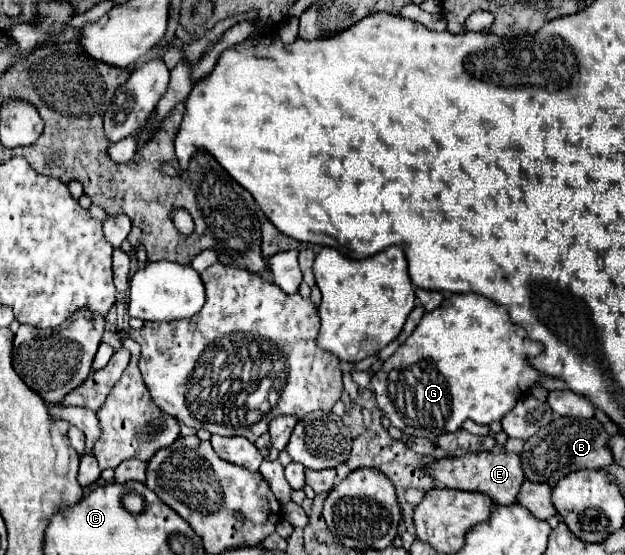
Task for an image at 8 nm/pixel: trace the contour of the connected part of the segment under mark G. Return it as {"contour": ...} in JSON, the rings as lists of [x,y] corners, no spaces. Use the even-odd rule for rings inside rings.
{"contour":[[[472,292],[452,294],[442,306],[422,316],[416,330],[374,374],[372,388],[378,408],[390,418],[392,426],[408,436],[436,440],[444,432],[458,430],[468,418],[478,424],[492,424],[510,412],[518,396],[538,378],[538,370],[526,362],[526,356],[536,356],[540,352],[542,344],[530,340],[520,324],[512,324],[506,308]]]}

